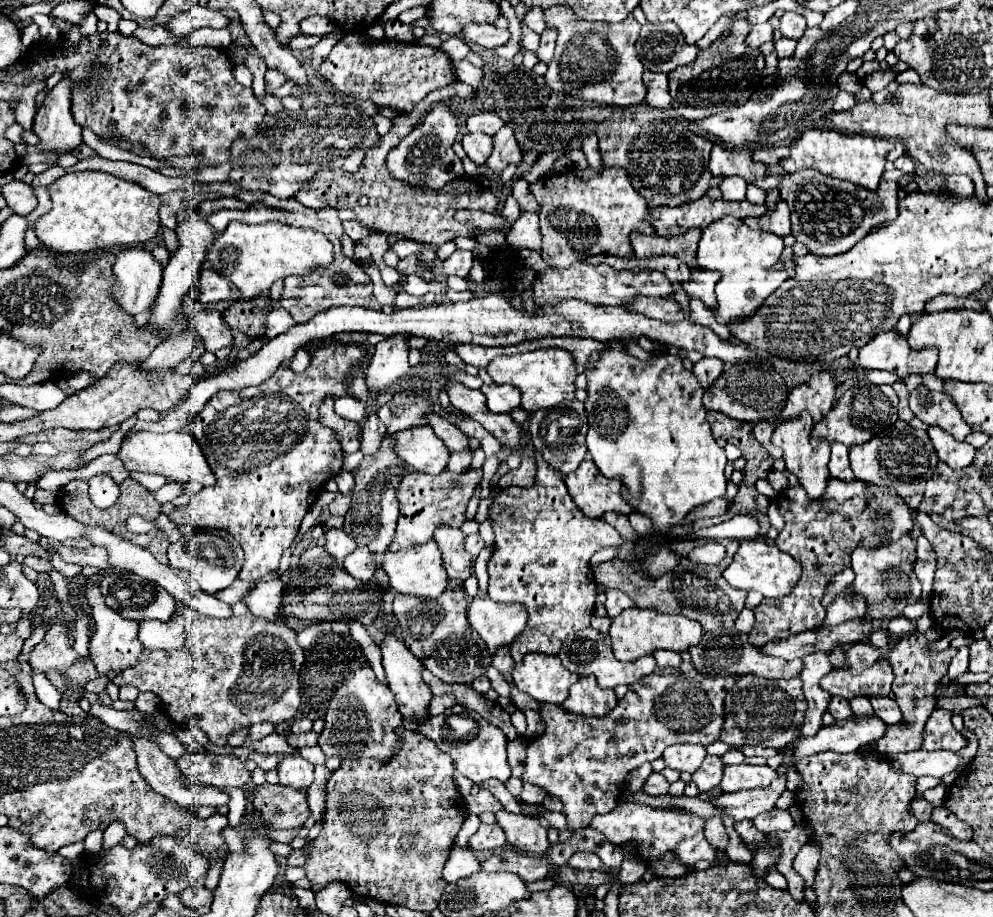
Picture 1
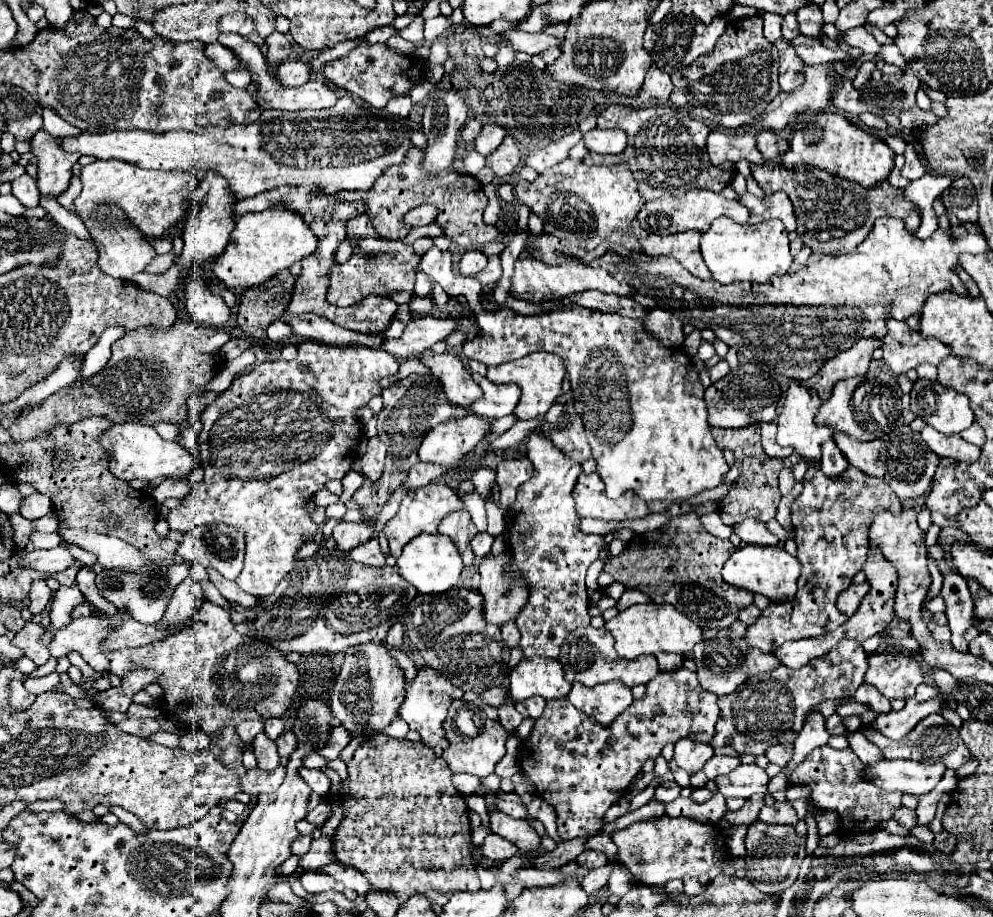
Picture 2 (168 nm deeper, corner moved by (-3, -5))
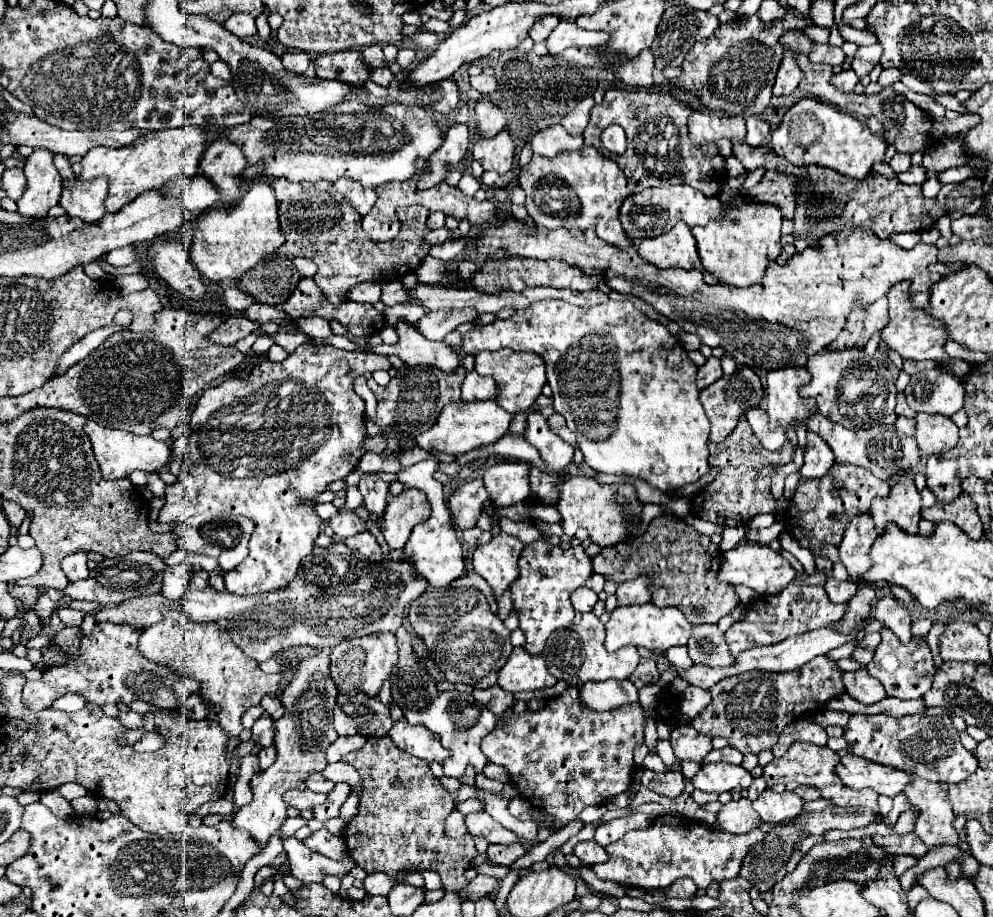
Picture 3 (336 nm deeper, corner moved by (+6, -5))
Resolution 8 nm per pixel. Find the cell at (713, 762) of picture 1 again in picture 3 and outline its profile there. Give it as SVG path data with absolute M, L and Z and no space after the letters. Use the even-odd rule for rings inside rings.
M724 747L724 749L720 749L720 751L710 751L704 761L712 761L712 763L726 761L726 763L742 765L742 753L740 753L738 749L734 749L734 747Z

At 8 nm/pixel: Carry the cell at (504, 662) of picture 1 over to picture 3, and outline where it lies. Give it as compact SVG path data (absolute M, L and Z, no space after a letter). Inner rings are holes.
M504 591L502 597L498 597L498 617L504 621L512 611L514 611L514 605L510 599L510 591Z

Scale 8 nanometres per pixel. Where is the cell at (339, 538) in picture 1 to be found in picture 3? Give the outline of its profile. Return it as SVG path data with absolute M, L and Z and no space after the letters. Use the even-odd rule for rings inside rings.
M346 509L346 511L338 511L336 517L332 517L328 521L328 525L334 529L334 533L340 537L340 539L346 539L346 537L352 537L356 533L362 533L366 529L364 521L354 513L354 509Z

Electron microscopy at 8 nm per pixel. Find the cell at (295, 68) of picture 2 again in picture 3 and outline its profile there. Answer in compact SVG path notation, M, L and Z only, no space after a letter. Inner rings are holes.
M290 51L290 53L282 55L282 63L284 63L286 71L302 75L310 65L310 55L306 51Z

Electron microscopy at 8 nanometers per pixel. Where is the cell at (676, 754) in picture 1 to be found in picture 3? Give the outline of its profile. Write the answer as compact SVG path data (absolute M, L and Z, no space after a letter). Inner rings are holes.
M692 725L672 729L670 743L680 761L690 759L702 763L702 759L712 751L712 737L698 733Z

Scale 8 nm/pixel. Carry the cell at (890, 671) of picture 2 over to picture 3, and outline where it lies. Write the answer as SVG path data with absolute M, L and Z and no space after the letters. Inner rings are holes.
M882 629L880 631L880 645L874 651L874 659L868 663L868 673L878 679L886 693L898 699L918 699L922 697L930 687L932 687L932 679L936 675L936 665L934 665L934 657L932 651L928 647L926 641L922 641L922 645L912 637L910 643L902 643L894 633L890 633L890 629Z

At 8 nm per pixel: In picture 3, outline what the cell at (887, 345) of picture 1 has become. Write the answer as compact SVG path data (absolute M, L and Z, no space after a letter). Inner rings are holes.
M900 281L894 283L888 291L888 301L890 301L890 323L882 329L882 341L888 343L888 347L896 353L900 353L902 359L930 359L930 361L944 362L955 376L962 377L970 373L971 366L961 359L950 358L944 351L944 343L948 341L948 329L944 321L932 317L924 309L916 309L912 305L912 295L910 295L910 281Z

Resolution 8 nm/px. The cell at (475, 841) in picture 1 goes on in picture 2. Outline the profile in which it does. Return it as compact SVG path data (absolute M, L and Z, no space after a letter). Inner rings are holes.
M491 833L485 837L485 841L479 845L479 851L483 857L491 859L491 861L505 861L513 855L519 853L519 849L515 849L515 845L511 845L511 841Z

